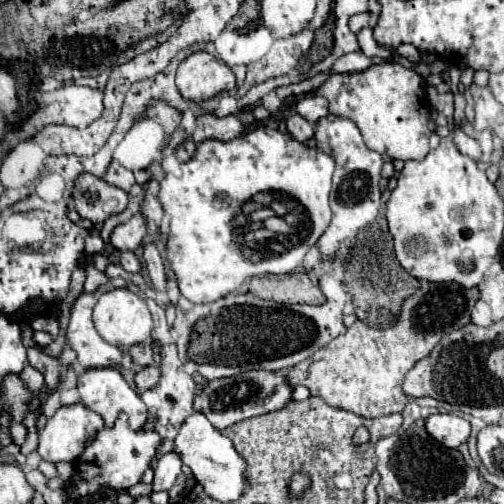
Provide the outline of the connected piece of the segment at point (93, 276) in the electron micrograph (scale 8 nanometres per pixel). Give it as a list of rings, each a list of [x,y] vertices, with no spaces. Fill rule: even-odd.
[[[93,264],[85,266],[85,270],[87,270],[87,280],[85,280],[85,288],[83,288],[85,292],[95,292],[99,286],[103,286],[103,284],[109,280],[103,272],[95,270]]]

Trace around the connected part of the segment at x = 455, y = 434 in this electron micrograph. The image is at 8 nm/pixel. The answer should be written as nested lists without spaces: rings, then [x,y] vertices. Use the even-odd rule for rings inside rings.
[[[435,414],[427,418],[427,432],[441,442],[445,448],[459,448],[467,442],[471,434],[471,426],[465,418],[455,414]]]

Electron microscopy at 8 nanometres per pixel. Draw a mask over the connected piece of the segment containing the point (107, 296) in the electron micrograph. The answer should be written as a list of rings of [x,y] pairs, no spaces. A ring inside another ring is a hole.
[[[129,288],[105,292],[99,298],[97,306],[93,308],[93,322],[95,322],[99,336],[117,348],[129,348],[133,344],[141,344],[153,332],[153,318],[151,318],[151,312],[149,312],[145,300],[139,298],[135,292],[131,292]]]

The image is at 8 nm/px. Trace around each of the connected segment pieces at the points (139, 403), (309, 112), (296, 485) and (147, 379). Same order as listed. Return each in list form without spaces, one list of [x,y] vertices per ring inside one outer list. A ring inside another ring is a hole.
[[[93,368],[93,370],[85,370],[77,376],[77,388],[79,388],[79,394],[81,394],[81,402],[101,414],[101,418],[105,420],[105,424],[111,428],[117,414],[125,412],[127,418],[129,418],[129,428],[131,430],[139,430],[145,420],[147,420],[147,408],[143,404],[143,400],[139,398],[139,394],[125,382],[125,378],[121,376],[121,372],[117,368]]]
[[[307,96],[307,98],[303,98],[301,102],[295,104],[295,112],[299,116],[303,116],[305,120],[309,120],[311,124],[315,124],[319,118],[329,114],[327,104],[329,102],[323,96]]]
[[[299,472],[297,476],[293,476],[293,480],[291,480],[291,484],[289,484],[289,492],[295,494],[295,496],[299,496],[307,486],[309,486],[309,476]]]
[[[147,366],[147,368],[139,370],[137,376],[135,376],[137,390],[139,390],[139,392],[145,392],[145,390],[153,388],[153,386],[159,382],[159,376],[161,376],[161,370],[159,370],[157,366]]]

